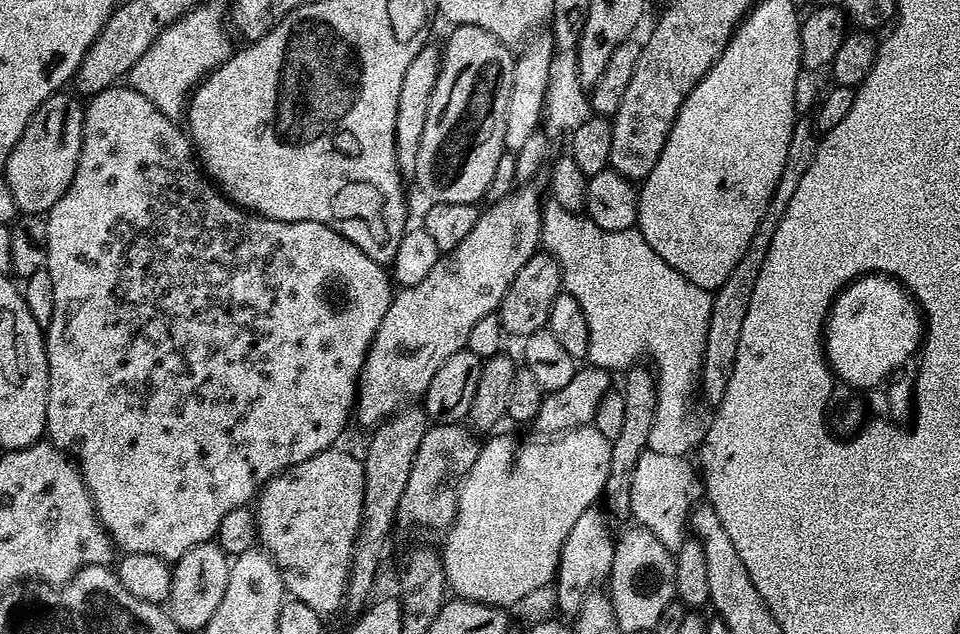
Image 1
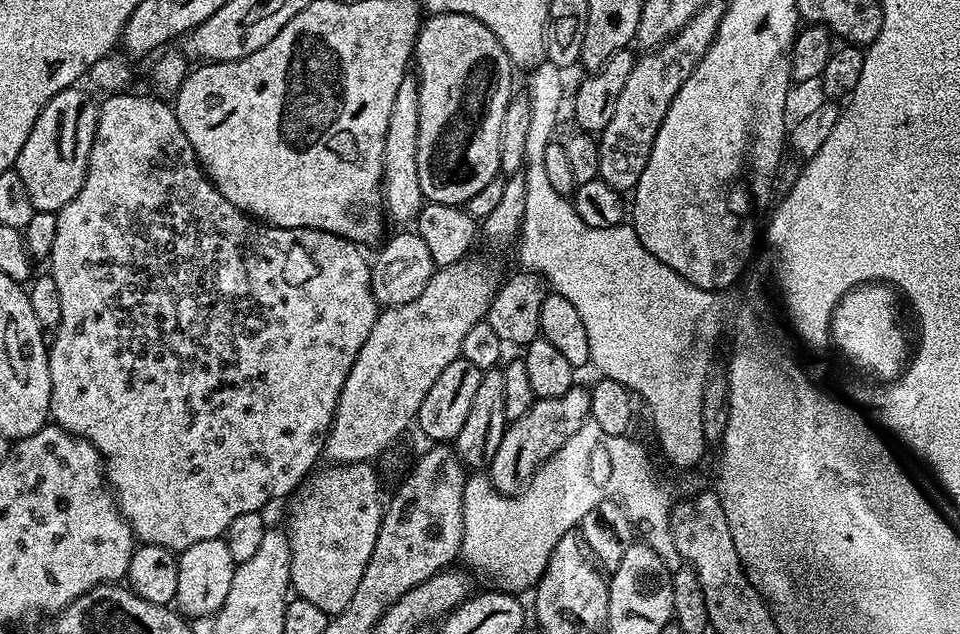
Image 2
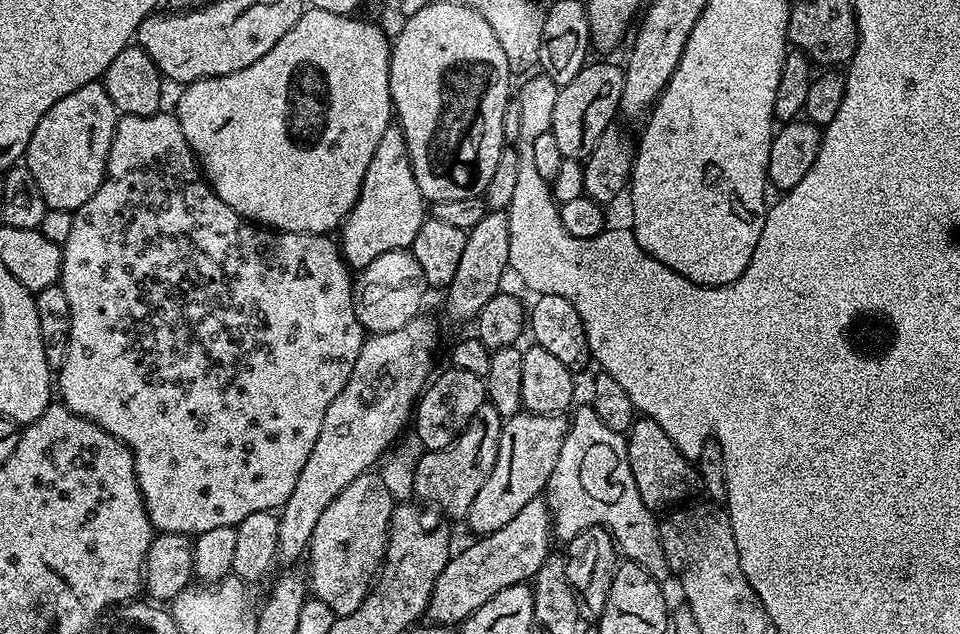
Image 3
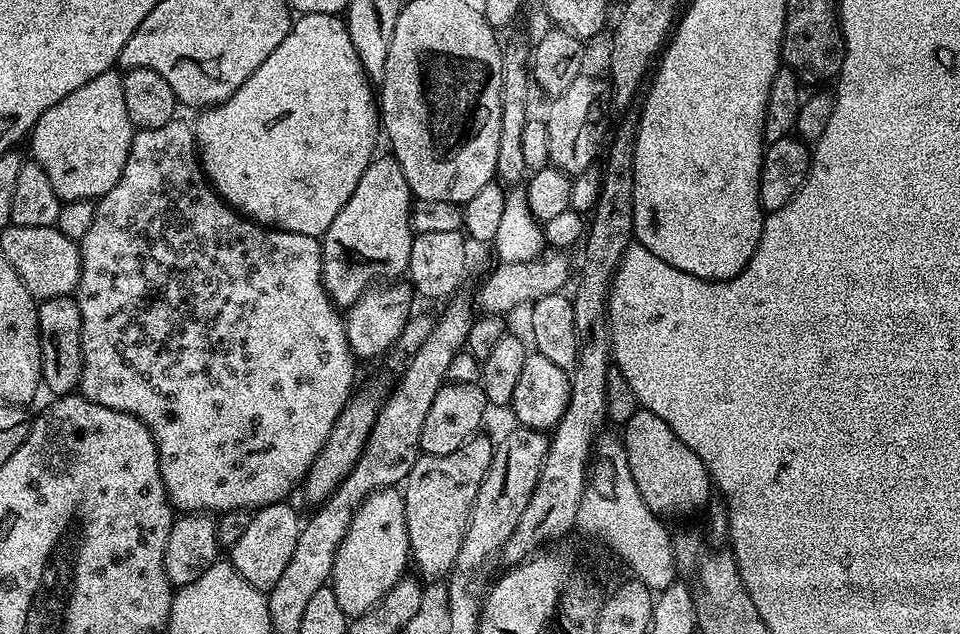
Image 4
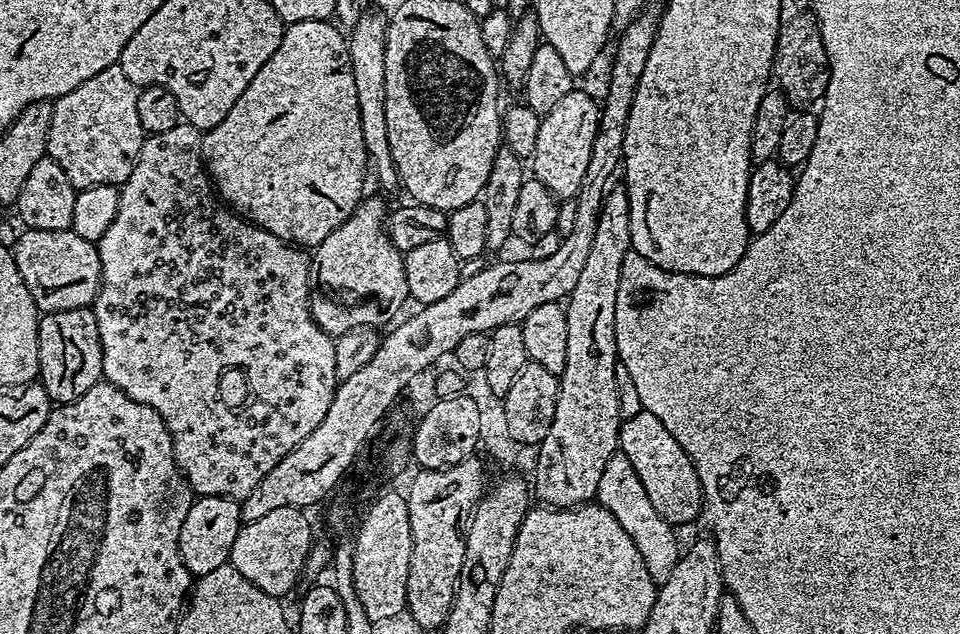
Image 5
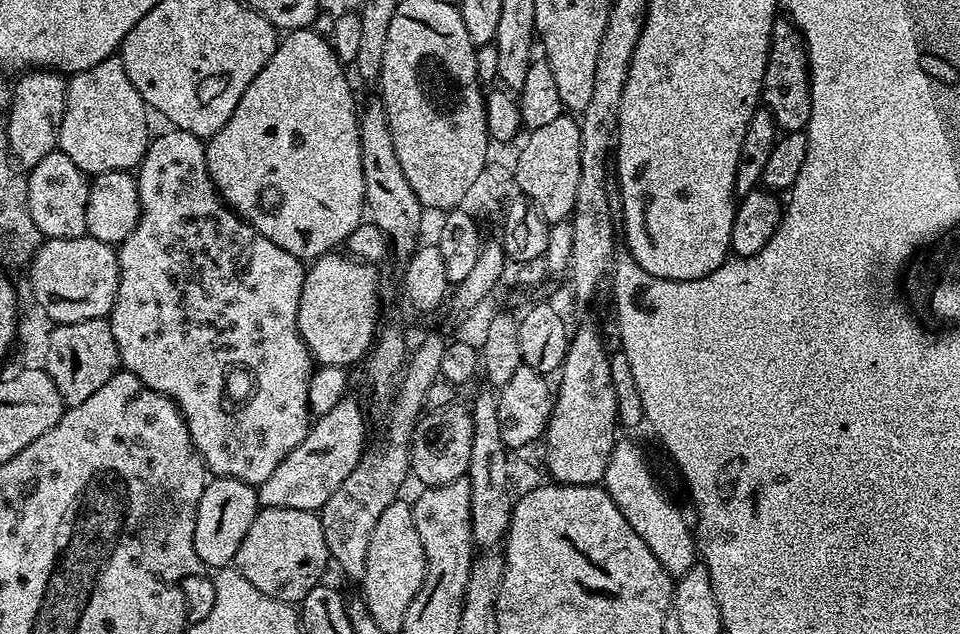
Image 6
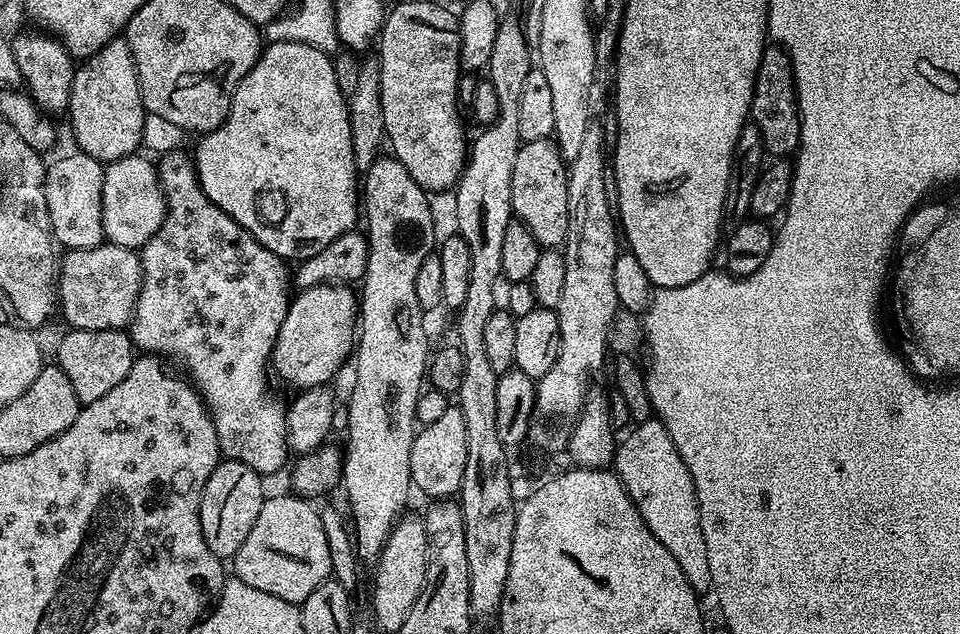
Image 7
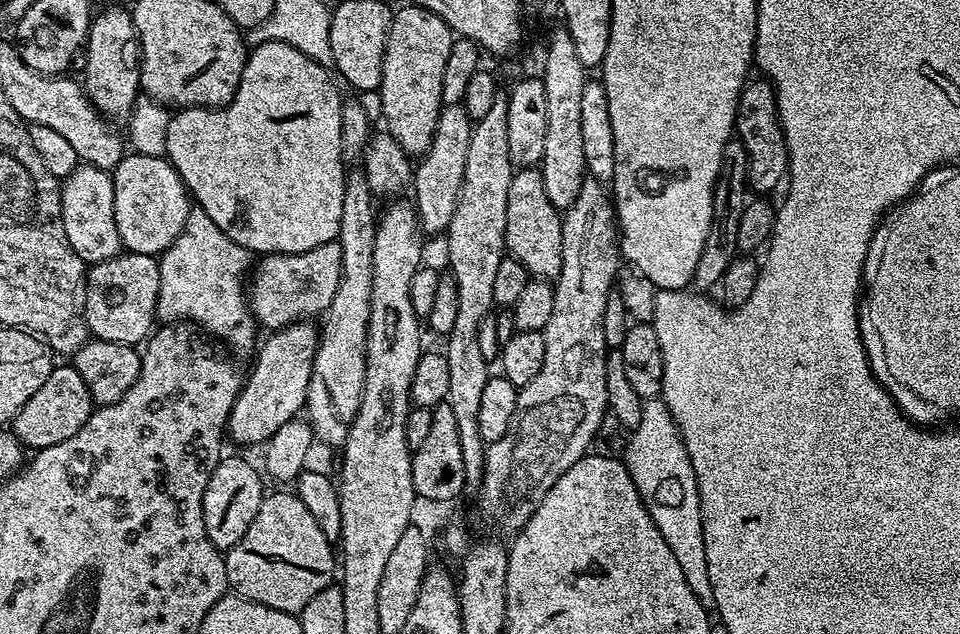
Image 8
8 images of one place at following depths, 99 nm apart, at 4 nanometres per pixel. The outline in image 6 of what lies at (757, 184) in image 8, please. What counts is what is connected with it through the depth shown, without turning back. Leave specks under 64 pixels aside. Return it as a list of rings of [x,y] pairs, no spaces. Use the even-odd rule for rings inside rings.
[[[787,18],[772,23],[770,50],[764,75],[762,104],[770,110],[781,133],[802,132],[810,118],[810,78],[808,77],[808,51],[804,45],[804,33]]]

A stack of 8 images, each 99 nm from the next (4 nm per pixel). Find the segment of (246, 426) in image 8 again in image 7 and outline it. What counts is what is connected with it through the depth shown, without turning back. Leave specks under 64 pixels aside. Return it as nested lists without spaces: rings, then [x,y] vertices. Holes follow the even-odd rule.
[[[319,284],[313,288],[297,291],[291,297],[286,318],[278,330],[278,338],[272,347],[270,361],[271,371],[280,380],[285,380],[292,390],[318,388],[329,383],[328,379],[343,366],[349,363],[358,339],[358,296],[351,287],[342,284]]]

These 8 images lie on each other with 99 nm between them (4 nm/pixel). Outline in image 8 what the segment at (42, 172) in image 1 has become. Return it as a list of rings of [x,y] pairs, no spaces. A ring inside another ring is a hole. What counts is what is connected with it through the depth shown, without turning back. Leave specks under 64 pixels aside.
[[[127,7],[108,8],[105,12],[97,11],[93,15],[83,56],[82,87],[89,102],[105,118],[113,118],[112,116],[128,118],[142,89],[140,86],[140,36],[136,33],[132,13]]]

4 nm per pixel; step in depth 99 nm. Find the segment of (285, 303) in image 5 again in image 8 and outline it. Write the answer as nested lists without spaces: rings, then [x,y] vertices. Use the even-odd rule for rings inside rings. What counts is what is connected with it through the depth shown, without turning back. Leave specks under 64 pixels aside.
[[[198,206],[189,207],[186,226],[182,226],[182,234],[174,238],[174,242],[165,252],[159,253],[158,259],[160,281],[156,303],[157,321],[166,324],[187,322],[197,325],[200,331],[211,337],[213,341],[221,345],[229,344],[236,352],[251,353],[257,347],[258,325],[256,317],[252,315],[252,305],[248,302],[246,291],[246,277],[254,264],[253,253],[247,248],[238,246],[238,242],[226,238],[226,234],[222,234],[222,230],[214,226],[214,218],[210,218],[210,214],[206,214]]]

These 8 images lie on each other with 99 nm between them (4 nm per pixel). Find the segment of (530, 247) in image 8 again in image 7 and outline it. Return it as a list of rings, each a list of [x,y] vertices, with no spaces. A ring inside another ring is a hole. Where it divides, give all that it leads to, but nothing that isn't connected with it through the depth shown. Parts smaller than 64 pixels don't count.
[[[551,139],[521,143],[518,158],[514,158],[514,174],[510,178],[510,198],[513,217],[528,227],[541,249],[556,250],[563,245],[568,238],[568,169],[566,161],[561,158],[560,151]]]

